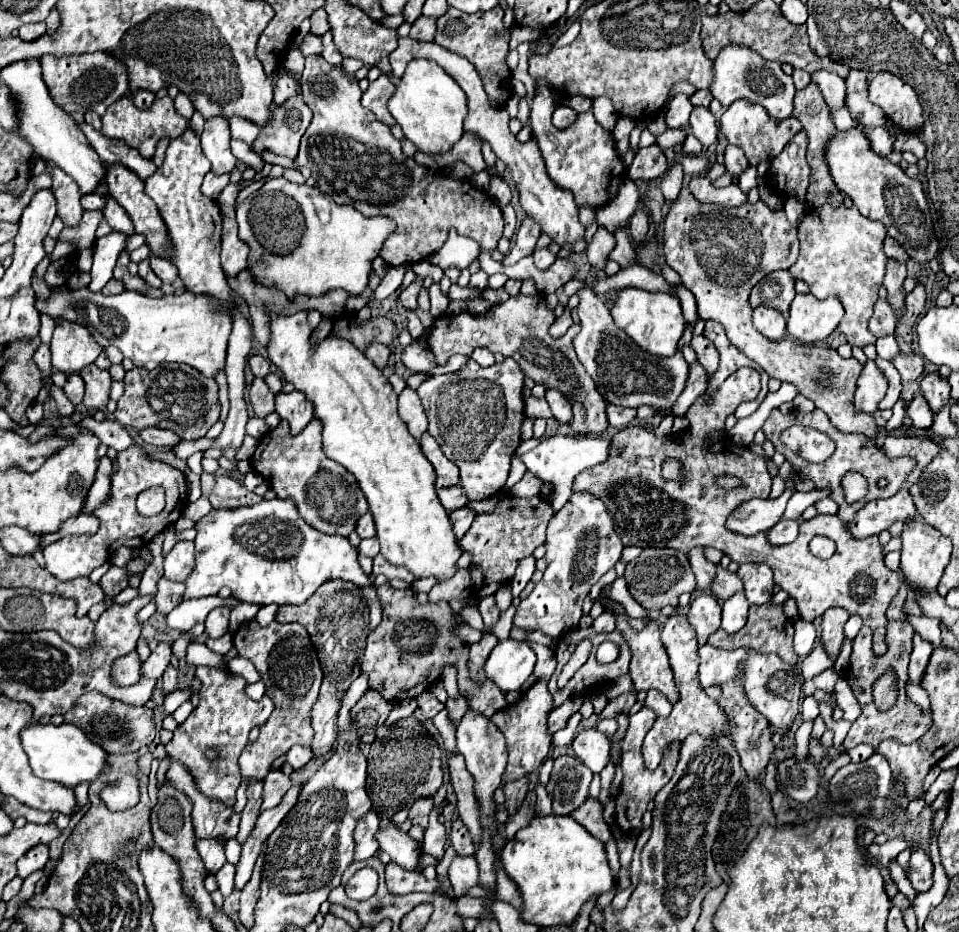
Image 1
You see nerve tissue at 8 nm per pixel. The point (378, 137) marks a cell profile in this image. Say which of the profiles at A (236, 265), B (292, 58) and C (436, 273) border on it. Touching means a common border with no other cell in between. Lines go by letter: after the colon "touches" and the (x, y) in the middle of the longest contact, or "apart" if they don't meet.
A: apart
B: touches (304, 65)
C: touches (418, 261)

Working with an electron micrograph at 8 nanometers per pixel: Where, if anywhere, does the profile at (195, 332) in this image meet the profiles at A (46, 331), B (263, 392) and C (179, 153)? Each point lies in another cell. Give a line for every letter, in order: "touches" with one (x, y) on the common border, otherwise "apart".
A: touches (47, 314)
B: apart
C: touches (210, 294)

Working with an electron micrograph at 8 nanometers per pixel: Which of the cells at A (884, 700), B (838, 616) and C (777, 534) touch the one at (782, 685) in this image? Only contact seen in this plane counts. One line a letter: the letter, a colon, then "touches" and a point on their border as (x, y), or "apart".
A: apart
B: apart
C: apart

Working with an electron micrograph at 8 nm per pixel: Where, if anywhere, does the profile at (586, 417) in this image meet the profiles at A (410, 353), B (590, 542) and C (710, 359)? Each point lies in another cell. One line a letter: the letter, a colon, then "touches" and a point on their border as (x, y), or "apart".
A: touches (432, 352)
B: apart
C: apart

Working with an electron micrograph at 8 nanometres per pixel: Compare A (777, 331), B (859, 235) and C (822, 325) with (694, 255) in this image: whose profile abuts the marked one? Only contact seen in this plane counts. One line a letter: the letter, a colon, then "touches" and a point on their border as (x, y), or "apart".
A: touches (761, 333)
B: touches (798, 249)
C: touches (803, 342)

